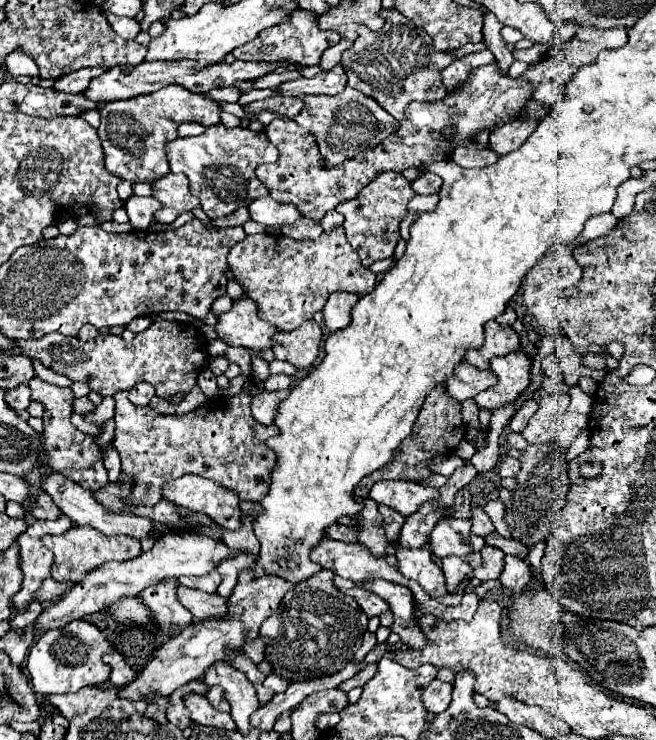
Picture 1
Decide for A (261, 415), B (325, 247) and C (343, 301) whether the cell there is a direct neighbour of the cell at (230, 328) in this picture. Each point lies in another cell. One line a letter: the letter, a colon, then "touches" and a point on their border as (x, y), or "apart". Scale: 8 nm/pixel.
A: apart
B: touches (259, 314)
C: apart

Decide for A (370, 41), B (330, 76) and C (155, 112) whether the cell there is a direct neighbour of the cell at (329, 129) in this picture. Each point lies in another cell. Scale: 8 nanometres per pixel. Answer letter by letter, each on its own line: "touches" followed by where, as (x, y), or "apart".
A: touches (374, 100)
B: touches (324, 94)
C: apart

